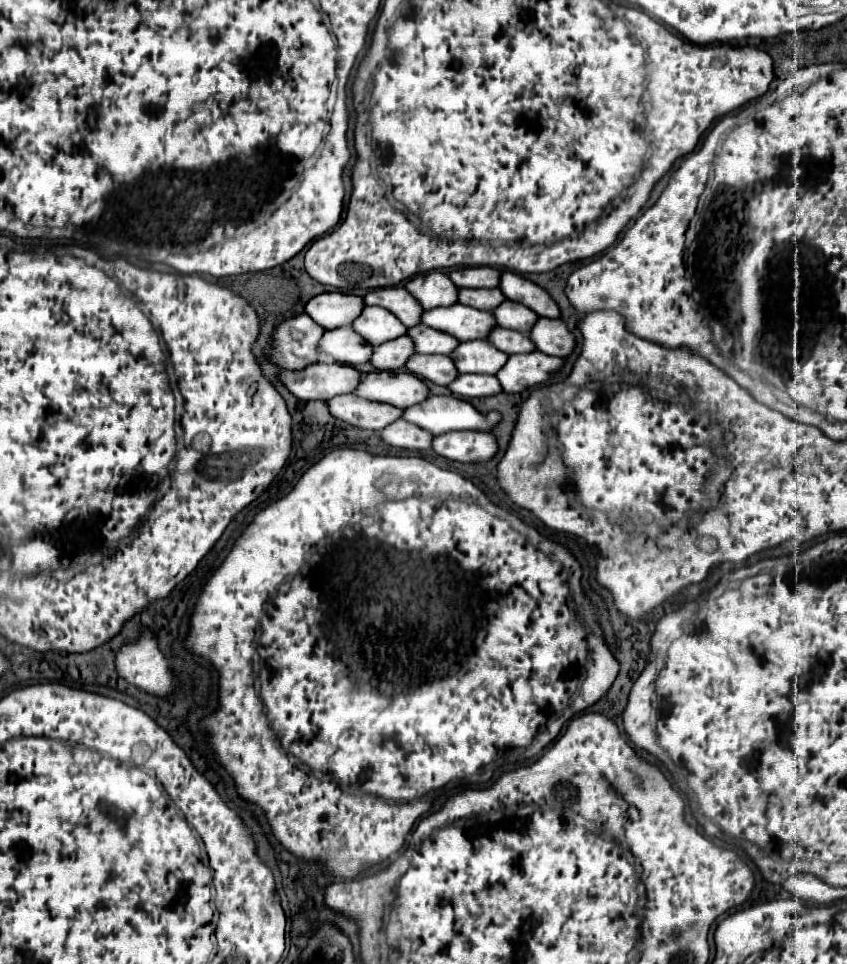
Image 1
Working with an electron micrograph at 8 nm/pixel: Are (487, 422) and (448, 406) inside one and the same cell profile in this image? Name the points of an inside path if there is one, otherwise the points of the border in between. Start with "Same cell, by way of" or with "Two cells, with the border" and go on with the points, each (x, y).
Same cell, by way of (465, 418)

